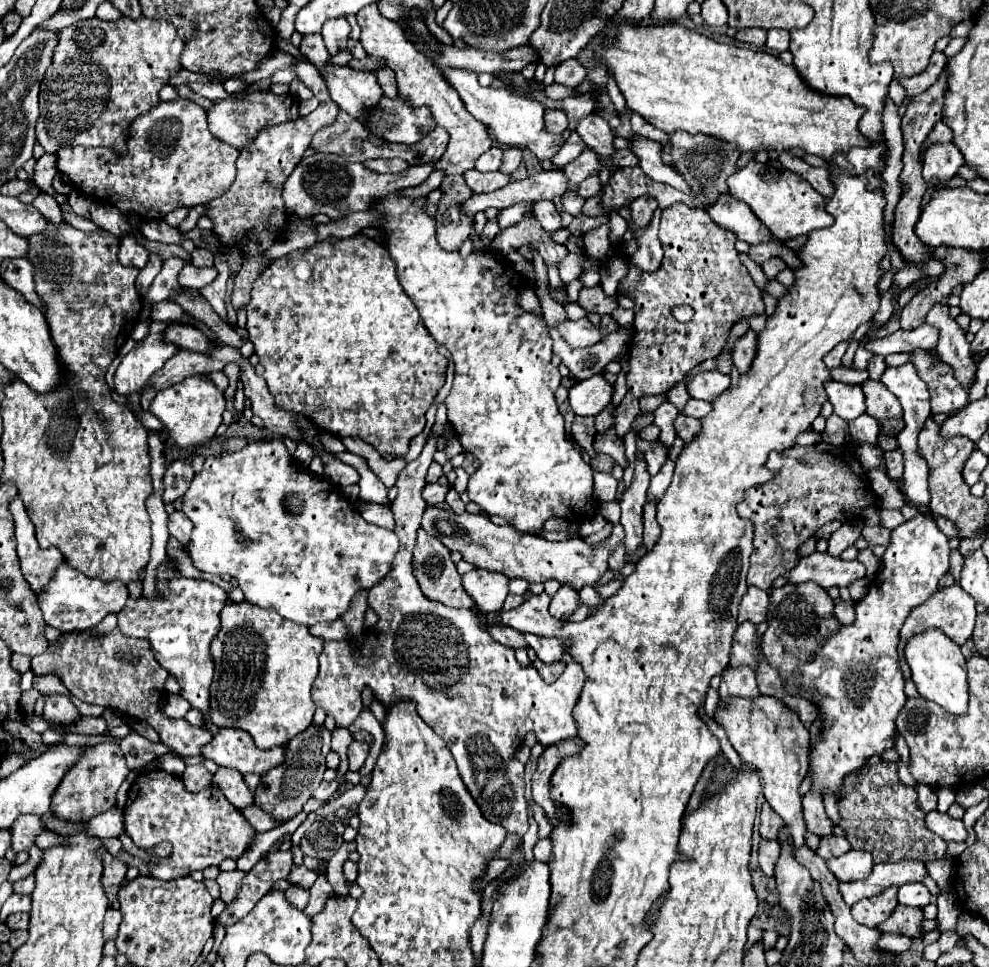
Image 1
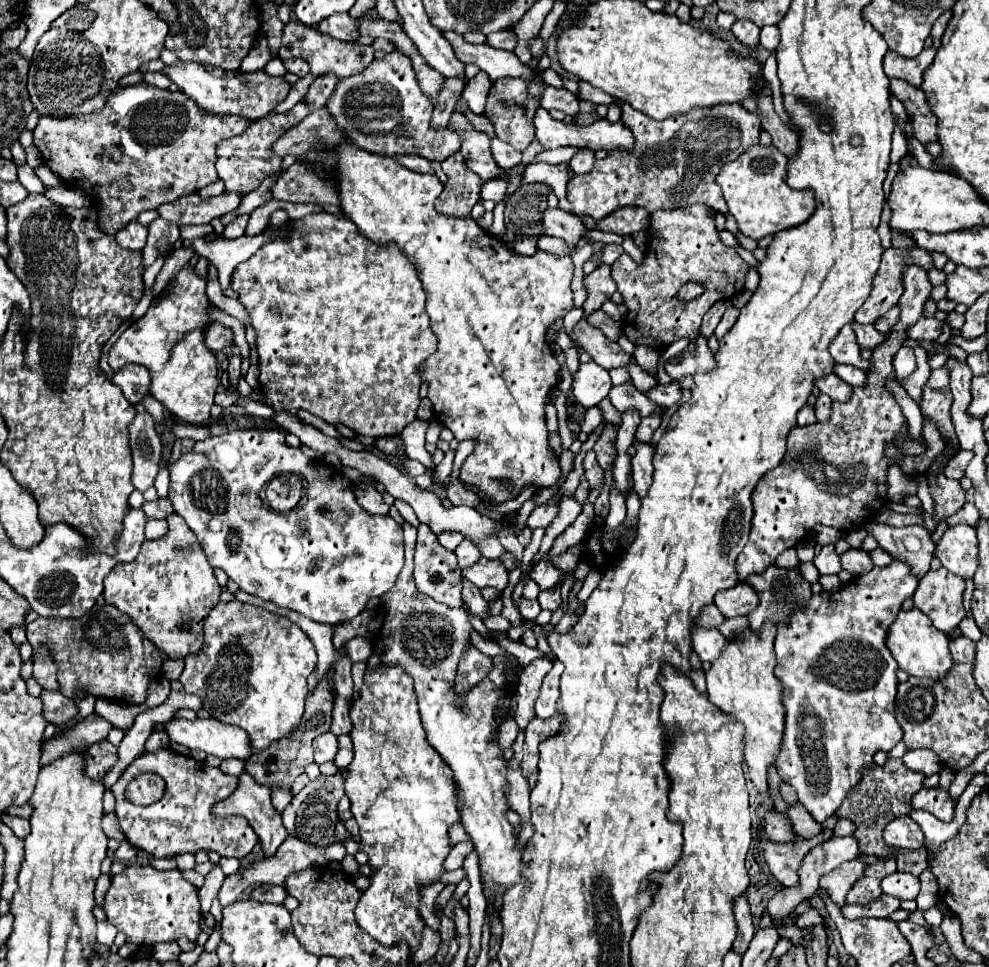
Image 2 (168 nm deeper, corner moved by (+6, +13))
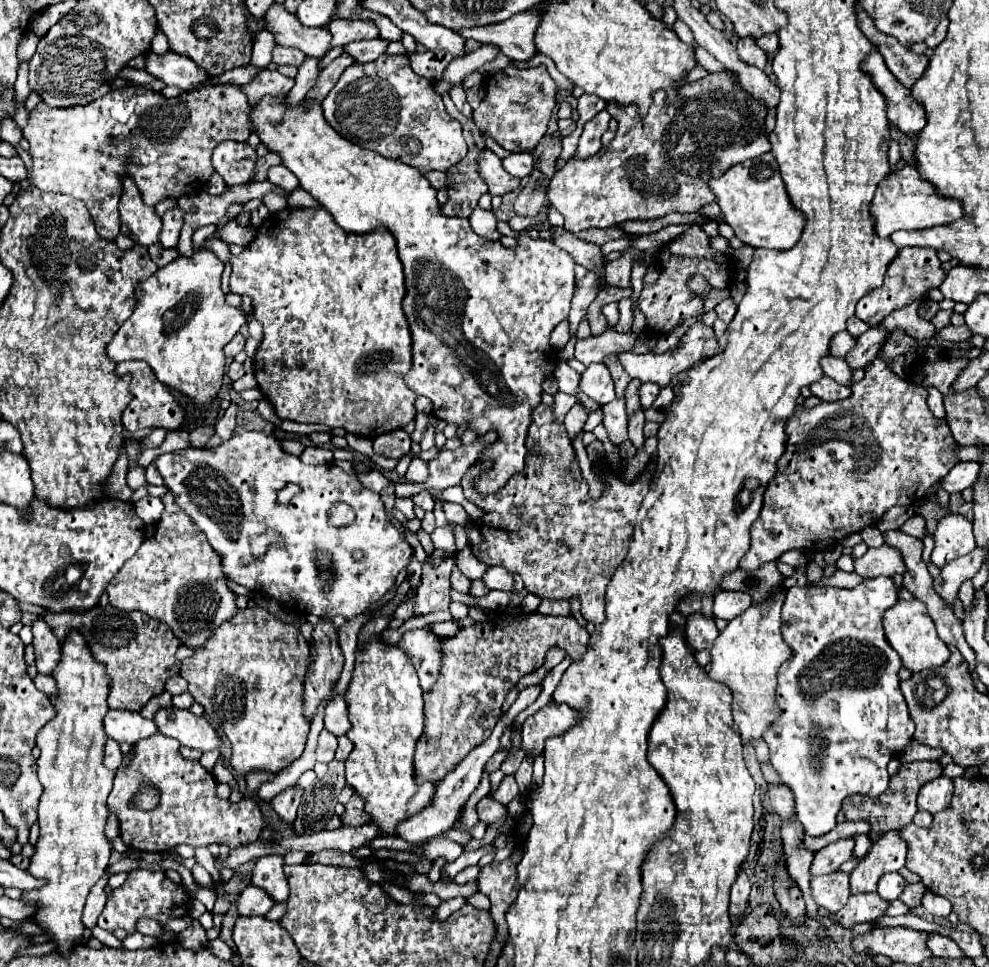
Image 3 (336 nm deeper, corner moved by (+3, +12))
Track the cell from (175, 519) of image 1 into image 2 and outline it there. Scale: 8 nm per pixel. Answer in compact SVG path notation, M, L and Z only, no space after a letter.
M157 499L157 501L151 501L151 503L145 503L143 505L143 511L149 519L165 519L169 517L173 511L173 505L169 499Z

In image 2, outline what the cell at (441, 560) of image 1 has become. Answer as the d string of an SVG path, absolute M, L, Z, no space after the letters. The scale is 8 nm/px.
M427 525L417 527L417 545L415 545L415 585L421 593L433 597L439 603L445 603L449 607L463 607L463 577L461 569L457 565L457 557L453 551L445 549L439 541L437 535L427 529Z

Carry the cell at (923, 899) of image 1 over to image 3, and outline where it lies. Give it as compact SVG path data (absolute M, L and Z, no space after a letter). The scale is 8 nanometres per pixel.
M894 872L894 874L886 874L886 876L880 878L876 892L890 902L890 900L896 900L902 894L904 886L906 886L906 880L898 872Z

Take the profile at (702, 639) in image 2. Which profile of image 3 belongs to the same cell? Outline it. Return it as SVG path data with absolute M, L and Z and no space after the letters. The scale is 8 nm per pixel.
M692 614L686 620L686 640L694 650L710 648L718 636L714 618L702 618L702 614Z

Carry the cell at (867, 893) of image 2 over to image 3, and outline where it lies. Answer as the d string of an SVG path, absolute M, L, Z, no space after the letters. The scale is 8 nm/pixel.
M900 832L882 834L876 842L872 842L868 854L860 860L860 864L850 874L850 890L852 894L874 892L878 880L888 872L898 872L906 862L908 844L900 836Z

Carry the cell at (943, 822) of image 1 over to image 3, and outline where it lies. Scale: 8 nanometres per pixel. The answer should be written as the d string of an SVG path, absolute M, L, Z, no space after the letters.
M940 776L928 784L924 784L918 792L918 810L926 810L930 814L936 814L950 806L952 800L952 780L946 776Z

